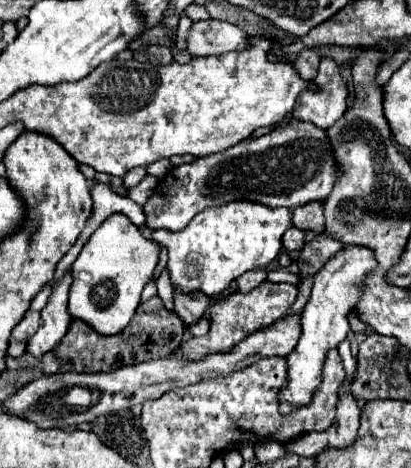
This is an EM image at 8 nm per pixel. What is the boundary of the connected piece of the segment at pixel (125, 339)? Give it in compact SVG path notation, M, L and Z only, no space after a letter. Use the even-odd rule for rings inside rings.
M156 295L144 301L130 325L116 335L98 335L94 329L84 323L74 321L62 343L54 349L56 359L60 361L60 371L76 371L76 373L100 373L100 371L116 371L118 367L160 359L174 351L182 343L184 325L176 325L176 313L168 311L164 301Z

